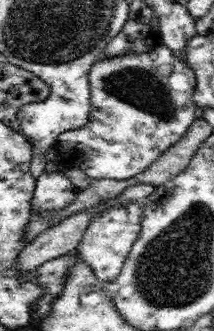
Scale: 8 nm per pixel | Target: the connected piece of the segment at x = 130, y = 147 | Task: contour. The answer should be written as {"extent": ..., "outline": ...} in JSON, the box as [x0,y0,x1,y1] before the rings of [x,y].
{"extent":[53,43,197,180],"outline":[[[159,43],[150,52],[138,52],[114,56],[100,57],[90,69],[90,119],[80,128],[66,130],[57,136],[53,146],[59,155],[57,162],[60,168],[80,168],[91,179],[112,178],[126,180],[144,172],[168,148],[182,140],[196,120],[197,108],[193,96],[196,84],[194,71],[168,48]]]}

